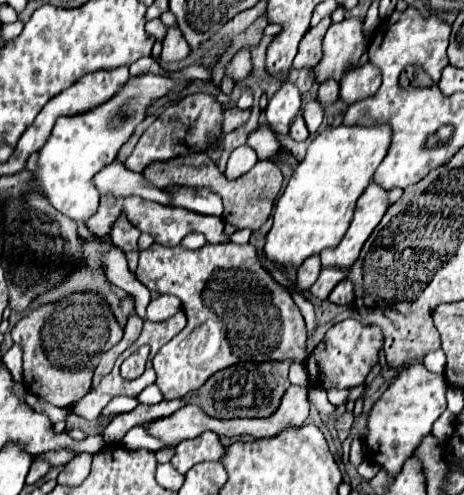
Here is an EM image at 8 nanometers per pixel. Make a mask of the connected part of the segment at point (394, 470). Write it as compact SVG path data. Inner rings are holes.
M422 362L402 368L400 376L388 386L370 412L366 456L394 478L402 470L402 464L414 454L420 440L432 432L434 420L446 410L446 388L446 380L440 374L426 370Z

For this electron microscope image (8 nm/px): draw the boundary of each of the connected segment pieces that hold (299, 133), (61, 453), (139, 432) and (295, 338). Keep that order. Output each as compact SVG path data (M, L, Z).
M296 116L296 118L292 120L292 124L290 124L290 138L296 140L296 142L302 142L302 140L308 138L306 124L304 124L304 120L302 120L300 116Z
M59 450L58 452L47 452L46 454L36 455L35 459L38 458L48 460L52 466L59 466L68 463L74 458L74 454L67 450Z
M134 426L132 430L128 430L128 434L122 438L122 444L126 448L146 448L146 450L152 450L152 452L158 452L158 450L164 450L164 448L174 448L174 446L164 444L156 436L152 436L144 426Z
M154 242L148 250L140 252L140 264L136 278L158 294L174 294L182 300L184 314L188 316L186 328L174 336L156 356L156 384L160 386L166 400L182 398L184 394L198 390L212 374L234 366L238 362L268 362L268 360L292 360L306 364L306 326L304 318L294 304L292 296L264 272L258 252L252 244L206 244L200 250L188 250L182 244L162 246Z

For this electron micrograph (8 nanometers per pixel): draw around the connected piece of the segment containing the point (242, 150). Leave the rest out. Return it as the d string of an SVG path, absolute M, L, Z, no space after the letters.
M240 146L232 152L230 160L228 160L228 166L226 166L226 176L228 178L238 178L242 174L246 174L254 164L256 164L256 152L250 148L250 146Z

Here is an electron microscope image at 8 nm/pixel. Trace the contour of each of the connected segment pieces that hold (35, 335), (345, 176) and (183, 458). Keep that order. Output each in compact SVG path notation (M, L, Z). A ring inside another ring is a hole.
M76 292L58 302L44 304L34 308L28 316L24 316L12 328L14 344L20 344L24 350L24 386L32 394L52 402L58 408L72 408L78 400L82 400L92 388L92 374L100 362L104 350L110 350L116 342L122 340L124 328L114 318L108 302L100 298L96 292Z
M380 122L372 126L344 126L342 124L336 128L322 130L308 146L304 160L296 166L282 196L276 202L274 224L266 236L264 254L272 262L278 262L282 266L300 266L308 256L320 254L324 248L334 248L344 238L354 216L356 200L362 196L362 192L366 190L366 186L370 184L374 176L374 170L384 160L390 140L392 140L390 126L380 124Z
M204 432L194 440L182 440L174 450L172 464L178 472L188 472L194 464L204 460L222 460L224 454L226 448L220 444L218 436L214 432Z

